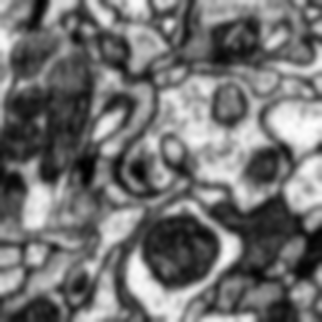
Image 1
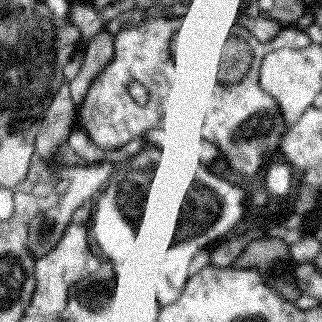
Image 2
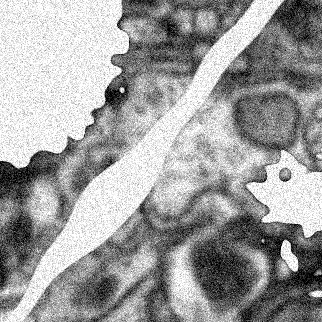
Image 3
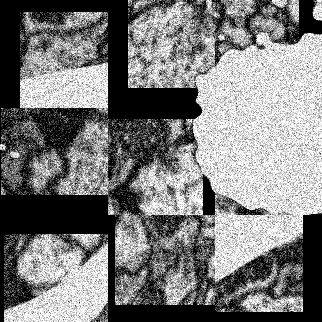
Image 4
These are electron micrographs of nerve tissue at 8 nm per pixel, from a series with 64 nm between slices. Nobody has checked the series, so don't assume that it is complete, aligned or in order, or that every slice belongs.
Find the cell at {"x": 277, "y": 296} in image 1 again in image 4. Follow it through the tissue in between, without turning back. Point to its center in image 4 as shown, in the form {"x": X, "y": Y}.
{"x": 10, "y": 166}

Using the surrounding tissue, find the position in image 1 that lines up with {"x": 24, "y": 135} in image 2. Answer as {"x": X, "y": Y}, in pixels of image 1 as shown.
{"x": 48, "y": 184}

